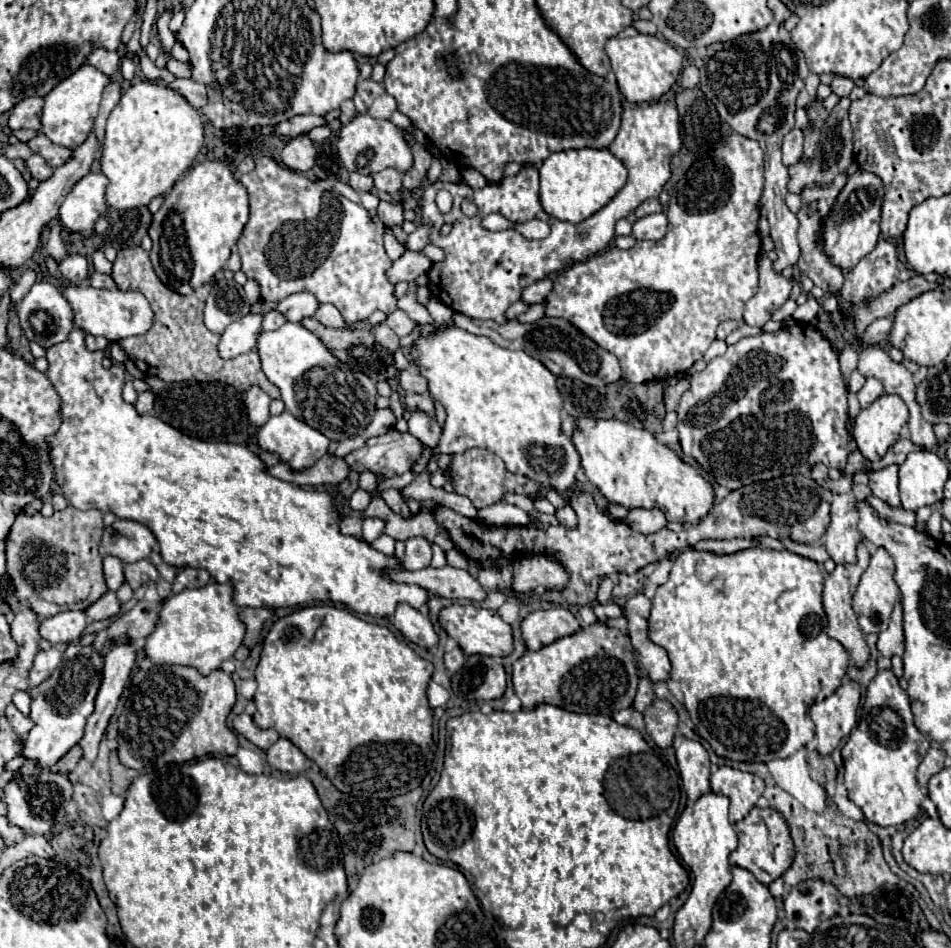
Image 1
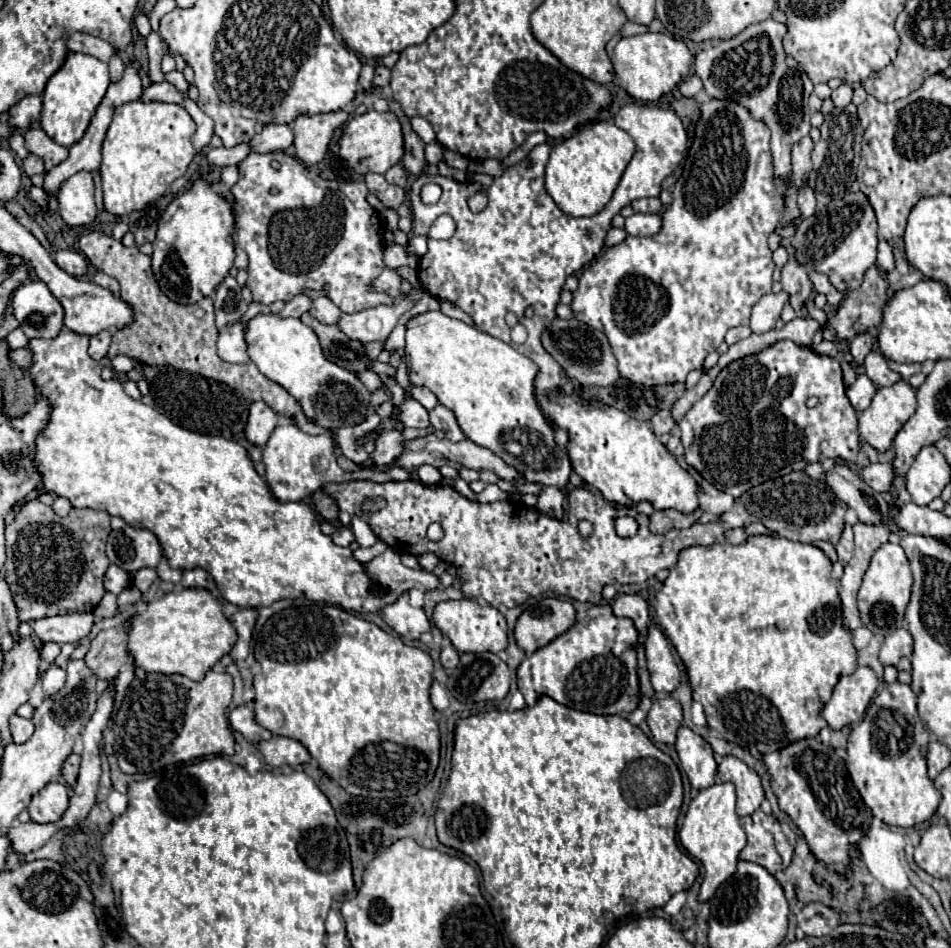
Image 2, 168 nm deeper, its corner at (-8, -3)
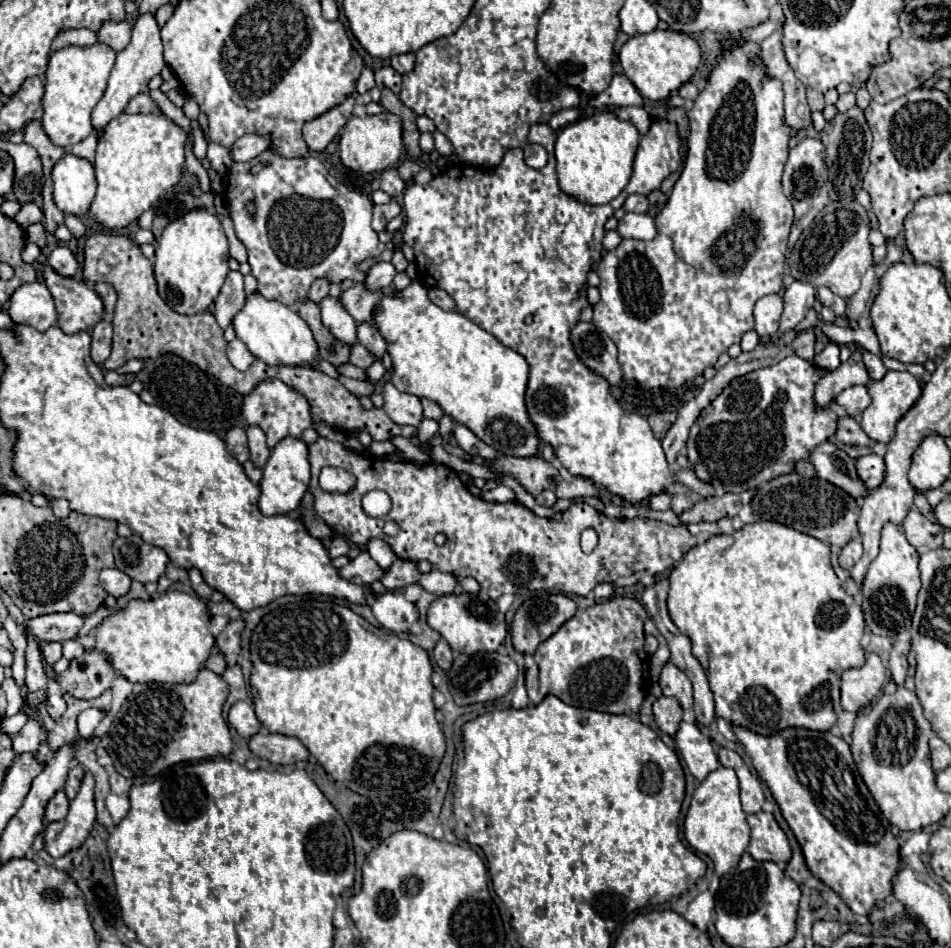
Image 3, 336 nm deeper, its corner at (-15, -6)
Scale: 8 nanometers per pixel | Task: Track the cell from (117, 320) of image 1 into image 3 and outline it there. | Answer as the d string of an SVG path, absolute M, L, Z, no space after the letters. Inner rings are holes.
M40 264L44 284L52 292L58 310L58 326L66 334L86 332L104 318L104 302L100 294L86 282L60 276L50 264Z

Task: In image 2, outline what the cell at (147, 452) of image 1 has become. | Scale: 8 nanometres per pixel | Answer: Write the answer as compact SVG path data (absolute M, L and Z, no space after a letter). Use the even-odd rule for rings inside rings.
M63 327L59 331L59 335L53 339L29 339L29 343L25 347L31 353L31 365L25 371L27 371L29 379L33 381L33 385L39 389L39 395L43 399L47 399L49 407L51 407L49 423L41 431L41 435L37 435L37 443L35 443L35 447L37 447L37 451L35 451L37 471L41 475L43 487L49 493L55 493L59 497L69 499L69 503L73 507L89 507L95 511L105 509L109 515L121 517L131 527L153 531L157 535L161 547L163 547L163 555L169 559L169 565L173 569L193 569L193 567L205 569L207 573L213 575L213 579L221 591L221 597L225 597L229 603L239 605L239 607L267 607L279 599L311 599L311 601L325 601L331 605L339 605L345 611L371 613L371 611L381 611L381 607L385 607L387 603L393 603L397 599L397 595L391 591L373 591L373 579L369 575L365 575L363 563L359 563L351 557L349 547L337 547L331 541L331 537L321 533L317 515L309 505L275 501L265 479L261 479L257 475L247 451L239 443L227 441L225 437L213 437L213 435L201 435L201 433L187 431L187 429L175 425L169 417L161 415L157 409L129 397L123 391L123 385L119 381L115 381L115 379L103 381L101 379L101 365L87 355L87 347L89 347L89 337L79 335L75 331L69 331L67 327Z

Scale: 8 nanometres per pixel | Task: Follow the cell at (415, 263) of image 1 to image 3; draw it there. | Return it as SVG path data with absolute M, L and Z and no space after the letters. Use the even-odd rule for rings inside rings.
M354 284L340 296L340 300L356 322L370 322L378 310L380 300L384 296L394 296L394 294L398 294L394 286L370 290L366 284Z

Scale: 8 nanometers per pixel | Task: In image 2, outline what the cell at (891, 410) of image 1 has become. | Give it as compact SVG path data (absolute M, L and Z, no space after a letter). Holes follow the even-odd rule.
M897 381L889 387L877 387L871 405L859 413L859 435L879 453L887 451L895 433L915 413L915 389Z

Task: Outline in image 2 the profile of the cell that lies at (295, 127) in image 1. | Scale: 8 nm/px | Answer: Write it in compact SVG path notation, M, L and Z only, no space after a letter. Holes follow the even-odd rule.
M265 125L261 133L251 137L249 141L251 151L255 153L273 153L273 151L285 151L293 145L293 131L289 125Z

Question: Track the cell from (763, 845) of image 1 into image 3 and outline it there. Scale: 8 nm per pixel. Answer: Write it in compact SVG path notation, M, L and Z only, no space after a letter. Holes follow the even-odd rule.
M758 812L748 816L752 830L752 840L748 854L758 862L776 862L786 864L790 860L790 844L784 830L778 826L776 818L768 812Z

